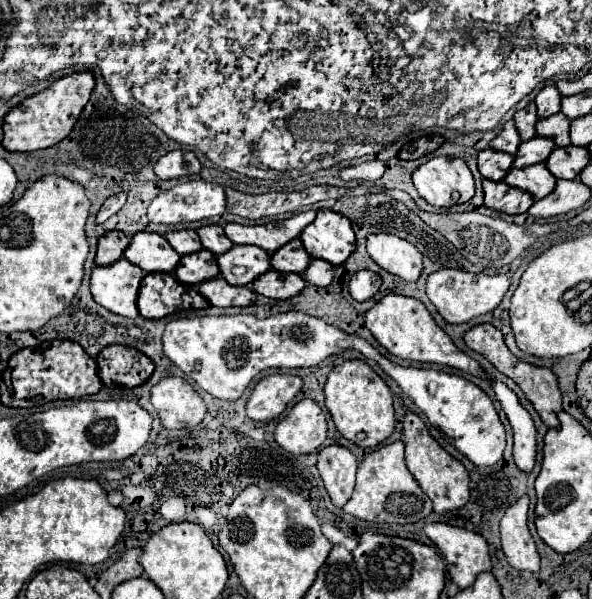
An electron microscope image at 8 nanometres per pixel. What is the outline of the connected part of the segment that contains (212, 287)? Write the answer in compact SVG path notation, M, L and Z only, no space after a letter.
M212 278L206 280L198 286L198 292L218 308L228 308L228 306L250 306L256 300L254 290L246 286L232 286L222 278Z

